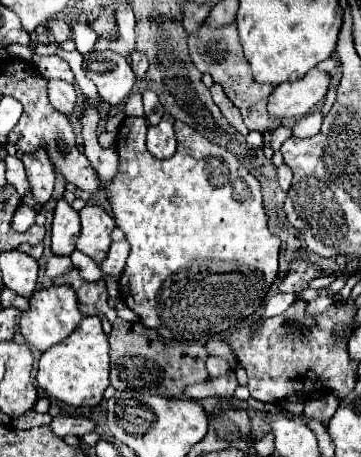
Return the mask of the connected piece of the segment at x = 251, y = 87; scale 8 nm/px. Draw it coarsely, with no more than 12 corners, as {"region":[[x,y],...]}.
{"region":[[235,22],[201,24],[189,56],[239,108],[249,130],[281,126],[267,112]]}

